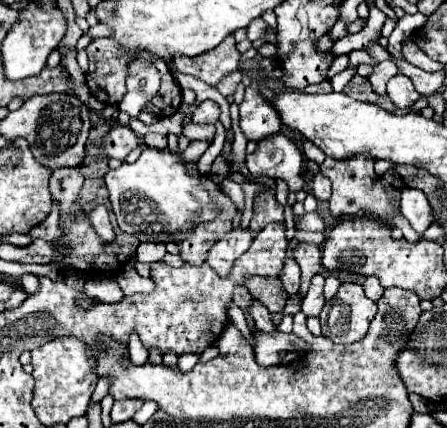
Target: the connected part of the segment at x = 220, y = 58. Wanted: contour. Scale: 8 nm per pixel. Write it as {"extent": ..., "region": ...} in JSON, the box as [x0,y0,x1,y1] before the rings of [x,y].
{"extent":[172,35,240,87],"region":[[[230,35],[216,49],[210,49],[198,57],[176,57],[172,63],[174,73],[186,73],[210,87],[216,87],[222,77],[238,71],[240,53],[236,49],[234,37]]]}

